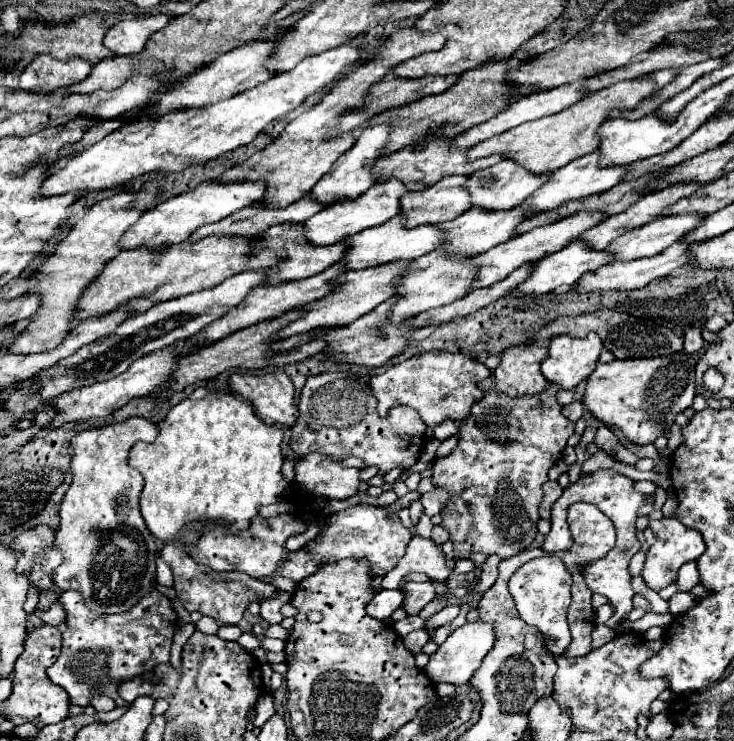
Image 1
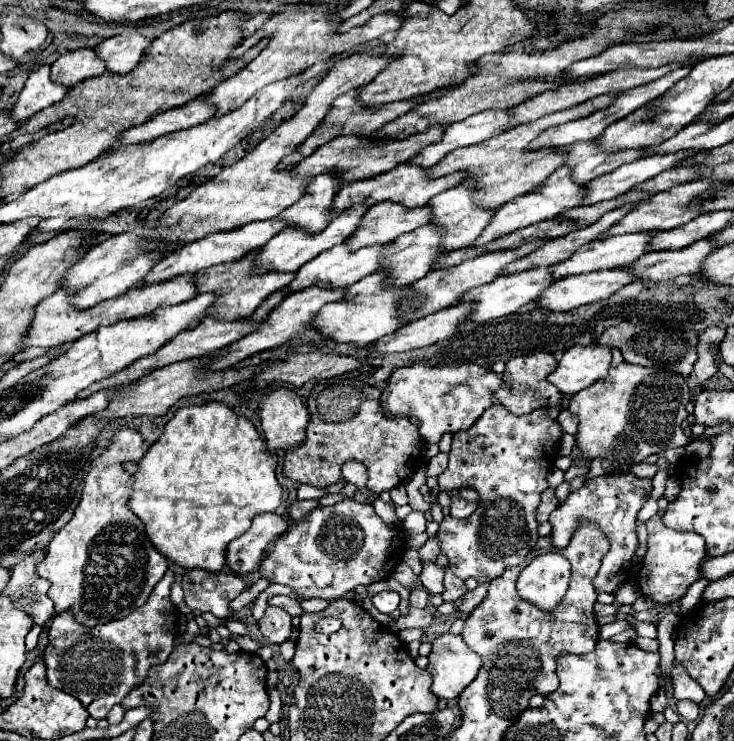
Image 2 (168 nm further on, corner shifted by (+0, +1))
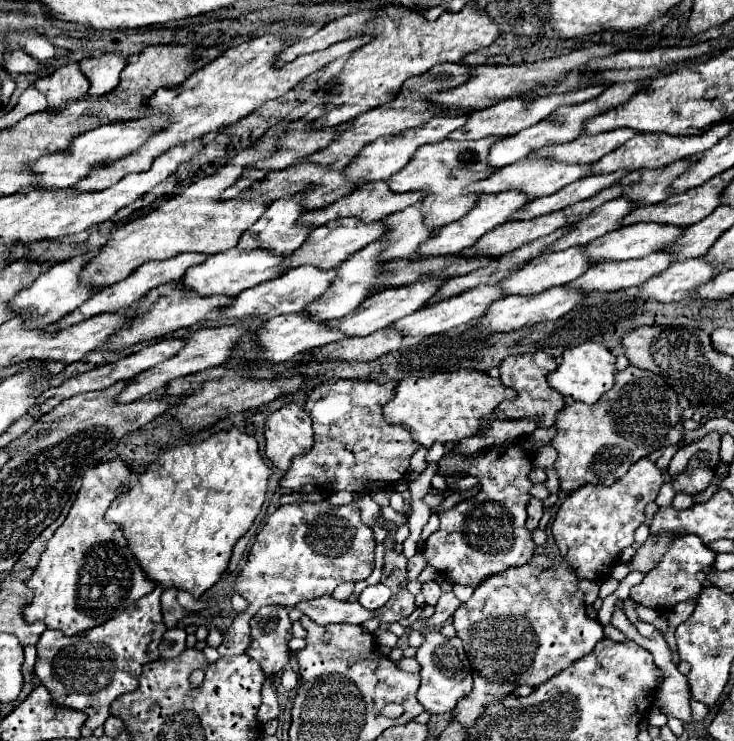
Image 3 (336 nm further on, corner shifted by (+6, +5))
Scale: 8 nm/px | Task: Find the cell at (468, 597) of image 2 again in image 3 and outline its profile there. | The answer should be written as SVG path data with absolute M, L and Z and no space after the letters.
M449 591L449 593L443 593L437 607L435 607L435 613L427 619L425 627L441 627L449 617L453 617L455 609L461 605L461 601Z

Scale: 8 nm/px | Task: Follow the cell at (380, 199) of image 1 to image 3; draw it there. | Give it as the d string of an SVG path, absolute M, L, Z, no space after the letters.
M229 249L225 253L217 253L207 257L201 265L193 265L193 269L187 269L183 275L183 285L191 285L195 293L203 293L207 297L213 295L227 295L227 297L237 297L241 291L255 287L263 281L275 279L281 275L281 261L283 255L273 255L267 249L251 249L251 251L239 251L239 249Z

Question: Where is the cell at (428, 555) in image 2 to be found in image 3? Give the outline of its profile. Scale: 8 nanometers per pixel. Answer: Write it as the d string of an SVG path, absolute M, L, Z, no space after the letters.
M415 553L415 557L411 557L411 559L409 559L409 563L407 563L407 571L409 571L407 579L409 579L409 581L417 579L417 575L423 571L423 567L425 567L425 565L427 565L425 557L423 557L421 553Z

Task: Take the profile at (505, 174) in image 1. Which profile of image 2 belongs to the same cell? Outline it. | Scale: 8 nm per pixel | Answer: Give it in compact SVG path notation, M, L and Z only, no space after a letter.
M469 177L467 181L461 181L457 187L443 191L429 201L429 205L433 205L433 221L441 223L447 229L443 239L443 247L447 251L473 245L473 241L481 235L485 225L489 225L489 221L493 219L493 213L497 213L497 209L479 209L479 205L473 201L473 193L477 193L477 179Z

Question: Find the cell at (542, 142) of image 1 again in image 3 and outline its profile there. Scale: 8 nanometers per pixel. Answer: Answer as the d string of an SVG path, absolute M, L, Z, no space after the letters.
M487 137L487 139L477 139L477 141L439 141L439 143L431 143L431 145L423 145L415 151L415 157L411 157L411 161L399 171L395 173L395 177L387 179L389 189L393 189L395 193L405 193L405 191L425 191L425 199L421 201L421 209L423 209L423 217L427 217L427 225L431 225L431 229L439 229L445 227L457 219L461 219L471 205L477 203L475 195L461 195L461 191L487 177L487 173L495 171L487 165L487 155L489 155L489 147L499 141L497 137Z

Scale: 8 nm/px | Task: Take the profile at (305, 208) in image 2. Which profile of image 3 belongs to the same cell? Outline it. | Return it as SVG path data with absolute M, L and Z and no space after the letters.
M297 193L271 203L263 217L241 235L237 249L255 249L255 245L263 245L263 249L271 249L271 253L287 255L299 249L309 235L309 229L297 223L305 211L301 199L303 193Z

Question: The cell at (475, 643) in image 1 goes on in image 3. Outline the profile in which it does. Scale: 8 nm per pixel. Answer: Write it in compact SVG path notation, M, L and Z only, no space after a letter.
M423 629L423 637L425 641L415 655L415 659L421 665L421 687L417 691L417 699L423 705L423 709L431 715L449 713L455 709L457 701L461 701L473 689L469 659L463 651L459 637L443 637L437 629Z

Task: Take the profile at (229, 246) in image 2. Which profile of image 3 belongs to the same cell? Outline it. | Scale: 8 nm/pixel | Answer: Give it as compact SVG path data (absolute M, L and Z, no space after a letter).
M181 253L177 257L165 259L165 261L149 261L145 265L141 265L139 269L135 269L127 279L101 289L99 293L95 293L95 297L89 297L79 309L67 313L67 317L61 317L59 321L55 321L53 325L49 325L47 329L63 329L63 325L75 325L75 321L85 321L87 317L95 317L95 313L119 313L119 309L127 309L133 303L137 303L141 297L145 297L151 289L165 285L167 281L179 281L185 275L185 269L199 265L201 261L205 261L207 255L199 255L199 253Z

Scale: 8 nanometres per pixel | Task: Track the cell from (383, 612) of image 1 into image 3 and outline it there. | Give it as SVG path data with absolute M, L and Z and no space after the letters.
M377 583L377 585L367 587L367 589L359 595L359 603L361 603L365 609L375 611L375 609L383 607L383 605L389 601L389 597L391 597L391 589L389 589L387 585L383 585L383 583Z

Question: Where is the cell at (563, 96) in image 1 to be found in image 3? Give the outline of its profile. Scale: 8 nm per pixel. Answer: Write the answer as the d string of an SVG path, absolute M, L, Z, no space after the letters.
M453 115L453 117L433 117L431 121L427 121L427 125L419 125L415 129L407 129L407 133L399 133L395 137L379 137L379 141L373 141L371 145L365 145L357 155L355 161L345 167L343 173L347 173L347 177L351 177L351 181L359 181L359 185L367 183L367 181L387 181L391 175L395 175L397 171L401 171L409 161L411 155L417 151L417 147L425 145L425 143L437 143L447 139L449 133L453 133L455 129L463 127L467 121L467 115Z

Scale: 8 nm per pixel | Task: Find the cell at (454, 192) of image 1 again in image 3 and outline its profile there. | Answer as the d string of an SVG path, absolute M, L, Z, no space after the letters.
M355 217L331 221L323 227L311 229L311 237L307 237L307 241L295 253L289 255L291 261L287 261L287 265L291 265L291 269L295 269L299 265L319 265L319 269L333 269L333 267L341 265L351 253L363 249L363 245L369 245L371 241L377 241L379 237L383 237L383 233L385 233L385 227L381 221L363 223Z

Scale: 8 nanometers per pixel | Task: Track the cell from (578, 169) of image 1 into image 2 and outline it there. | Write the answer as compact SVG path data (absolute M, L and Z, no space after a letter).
M563 165L553 175L549 175L531 193L525 193L521 197L515 197L513 201L509 201L503 207L499 207L499 211L495 213L495 217L491 219L491 223L485 227L485 231L481 233L481 237L473 245L487 245L489 241L493 241L497 237L503 237L503 235L507 235L511 231L517 231L517 229L527 227L527 225L535 225L535 223L539 223L543 219L553 219L553 217L565 213L565 209L579 207L581 201L585 199L585 193L587 193L587 185L575 183L573 181L573 175L571 175L571 169L567 165Z

